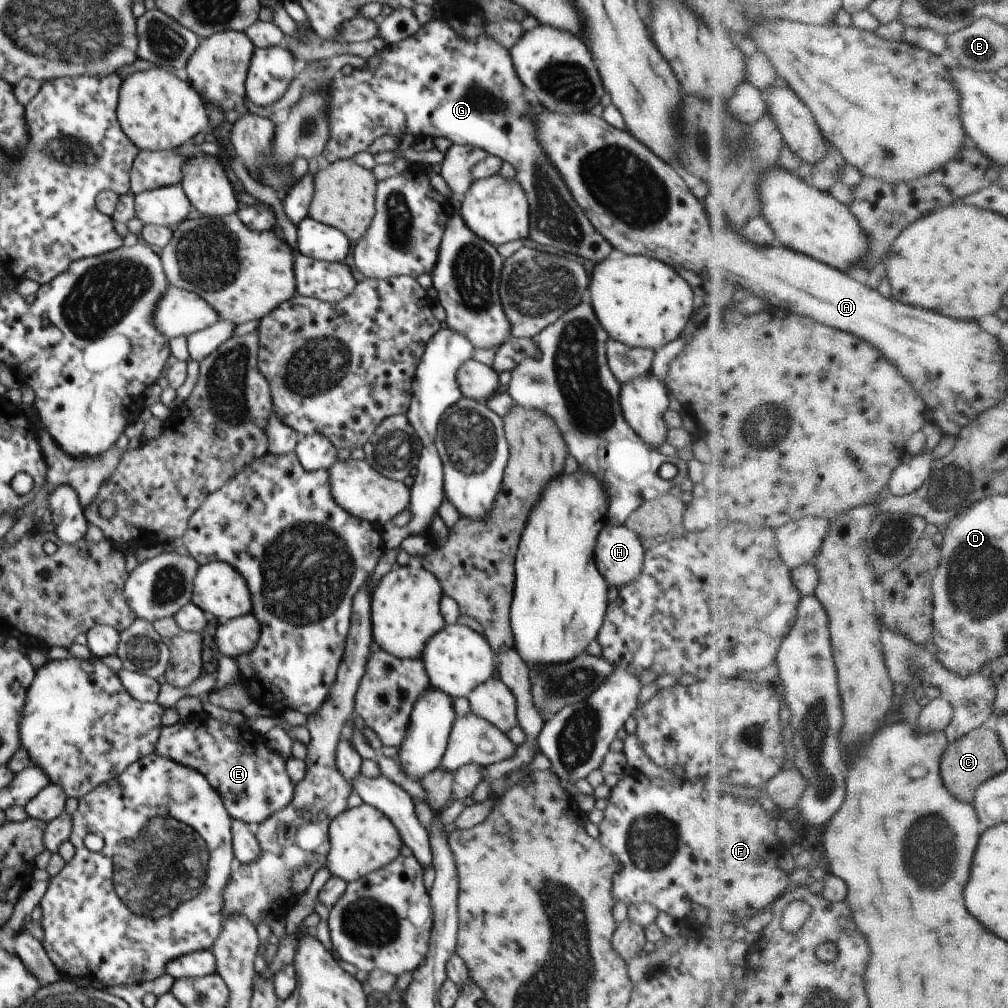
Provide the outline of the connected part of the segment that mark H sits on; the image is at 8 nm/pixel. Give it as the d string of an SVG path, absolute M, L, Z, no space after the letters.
M606 521L597 538L595 563L608 586L620 589L640 576L645 559L640 541L633 530Z

